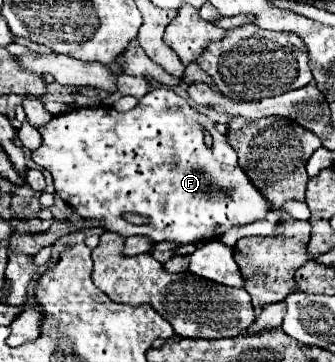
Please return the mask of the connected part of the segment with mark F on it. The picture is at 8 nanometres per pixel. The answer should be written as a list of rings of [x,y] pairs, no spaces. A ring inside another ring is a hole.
[[[169,87],[147,91],[131,111],[121,113],[103,105],[71,109],[63,115],[55,115],[47,125],[37,129],[43,143],[33,151],[31,159],[53,175],[55,191],[67,205],[85,221],[99,223],[105,231],[123,237],[145,235],[153,243],[171,241],[177,247],[187,247],[197,239],[219,239],[235,227],[265,219],[271,211],[271,201],[255,189],[253,181],[239,167],[237,153],[227,137],[215,129],[215,123],[207,115]],[[123,213],[135,213],[147,223],[127,223],[121,217]]]

